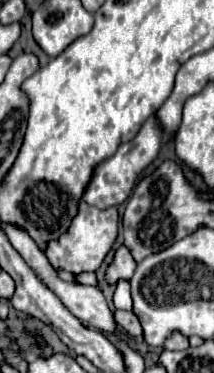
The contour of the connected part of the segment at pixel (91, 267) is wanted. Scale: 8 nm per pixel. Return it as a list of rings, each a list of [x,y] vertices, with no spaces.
[[[79,201],[79,211],[71,219],[69,229],[63,235],[59,235],[57,239],[47,241],[47,247],[43,253],[57,273],[59,271],[69,271],[73,275],[95,273],[103,265],[109,251],[113,249],[113,245],[117,241],[117,233],[119,233],[119,211],[117,211],[117,207],[97,209],[93,205],[87,205],[85,201]]]

